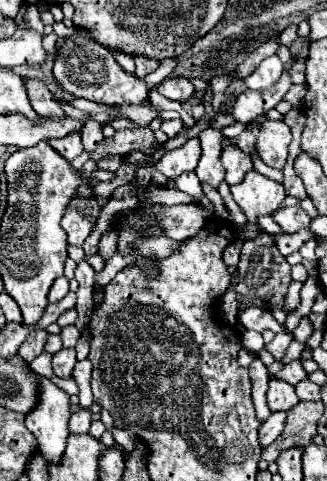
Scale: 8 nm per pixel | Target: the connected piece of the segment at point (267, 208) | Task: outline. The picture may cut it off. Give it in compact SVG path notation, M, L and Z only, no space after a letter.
M257 170L247 172L241 184L231 186L231 194L249 222L255 222L259 214L271 214L277 210L287 196L279 182L259 174Z

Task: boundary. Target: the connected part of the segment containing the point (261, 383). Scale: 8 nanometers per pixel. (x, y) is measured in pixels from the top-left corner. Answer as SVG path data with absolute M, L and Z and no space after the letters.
M255 358L253 364L249 366L249 378L251 378L251 384L253 384L253 402L255 402L255 410L257 410L257 416L259 420L267 418L271 414L271 410L267 408L267 402L265 402L265 392L269 388L269 372L265 368L265 364Z

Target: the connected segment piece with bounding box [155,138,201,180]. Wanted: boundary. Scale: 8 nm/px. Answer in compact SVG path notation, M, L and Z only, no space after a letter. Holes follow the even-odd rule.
M189 138L183 146L165 152L163 158L157 162L155 170L163 172L169 180L173 180L179 174L187 172L187 164L191 164L195 160L199 162L199 156L201 156L201 152L199 152L199 140L197 138ZM189 142L193 142L193 144L189 144Z

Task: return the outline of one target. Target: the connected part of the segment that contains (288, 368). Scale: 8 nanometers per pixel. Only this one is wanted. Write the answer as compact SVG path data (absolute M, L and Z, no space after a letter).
M293 360L293 362L285 364L285 366L283 366L283 370L281 370L279 374L275 374L275 378L295 386L295 384L297 384L297 382L301 382L303 378L307 378L307 372L303 370L303 366L301 366L301 360Z

